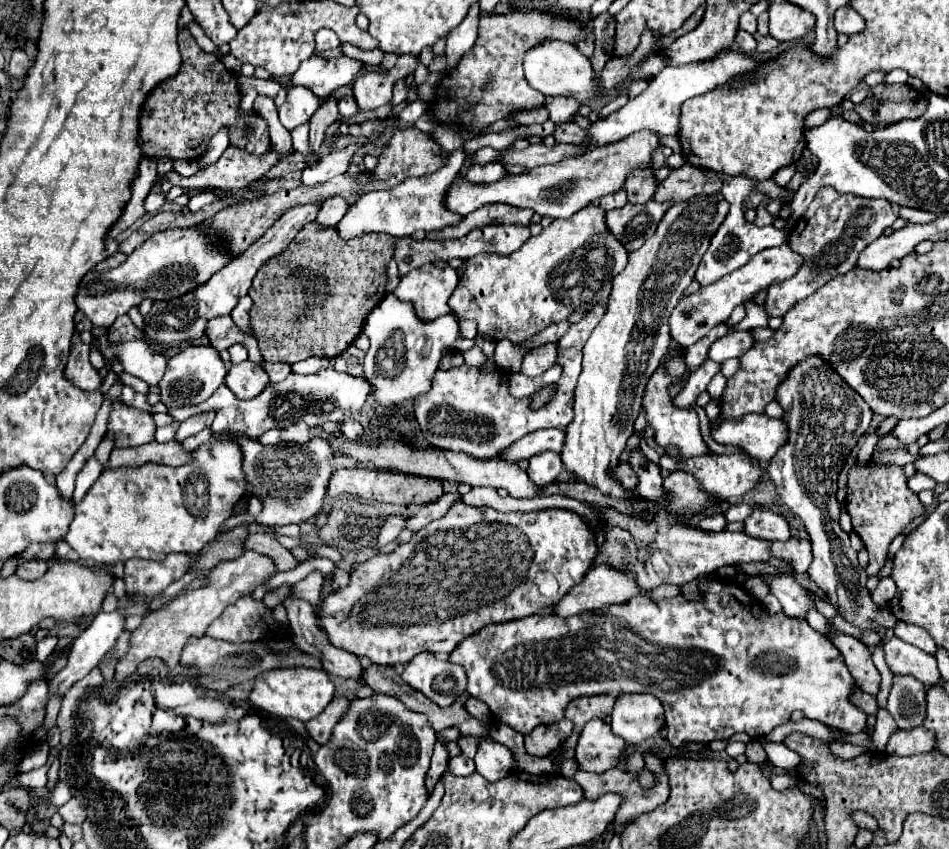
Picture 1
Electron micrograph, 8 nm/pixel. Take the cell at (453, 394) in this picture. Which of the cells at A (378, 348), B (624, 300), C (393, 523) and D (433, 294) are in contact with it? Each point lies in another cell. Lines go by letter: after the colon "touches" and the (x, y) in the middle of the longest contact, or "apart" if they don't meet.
A: touches (430, 386)
B: touches (581, 366)
C: apart
D: apart

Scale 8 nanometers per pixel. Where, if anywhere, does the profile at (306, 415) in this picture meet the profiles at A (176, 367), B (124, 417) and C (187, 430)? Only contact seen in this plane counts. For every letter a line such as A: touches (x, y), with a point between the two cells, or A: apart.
A: touches (199, 402)
B: touches (154, 420)
C: touches (200, 413)

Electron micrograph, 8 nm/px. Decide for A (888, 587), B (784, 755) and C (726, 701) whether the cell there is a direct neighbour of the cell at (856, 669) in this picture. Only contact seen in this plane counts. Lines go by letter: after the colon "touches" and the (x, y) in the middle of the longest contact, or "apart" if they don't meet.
A: apart
B: apart
C: touches (843, 659)

